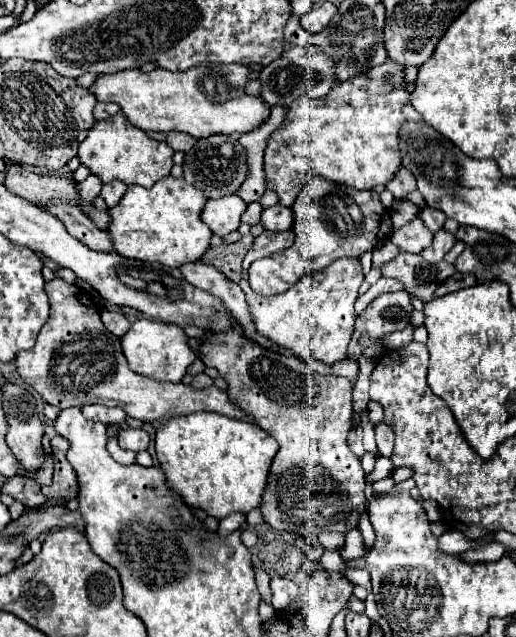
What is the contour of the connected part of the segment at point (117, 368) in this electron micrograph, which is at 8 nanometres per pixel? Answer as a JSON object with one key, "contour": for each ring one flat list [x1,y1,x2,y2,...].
{"contour":[[56,277,54,281,46,283,46,293,50,299,50,319,40,329,36,345,16,355,16,369,20,377,32,385,46,403,60,409,82,407,86,403,120,407,128,413,128,417,140,419,144,423,154,423,166,415,174,417,208,409,256,425,252,415,232,403,226,391,218,389,216,385,194,389,186,383,158,381,134,373,122,353,120,339,102,325,100,309,86,289]]}

